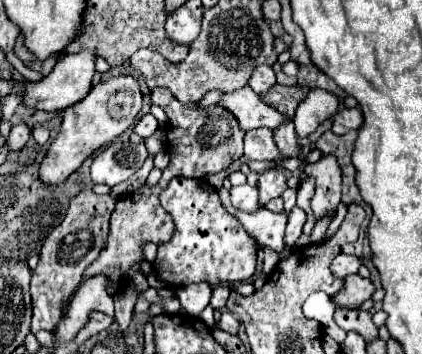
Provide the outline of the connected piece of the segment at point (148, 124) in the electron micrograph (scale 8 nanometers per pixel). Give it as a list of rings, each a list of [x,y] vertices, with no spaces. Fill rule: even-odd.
[[[145,114],[145,116],[135,124],[135,128],[133,128],[133,130],[135,130],[141,138],[149,138],[157,128],[159,128],[157,118],[155,118],[153,114]]]

